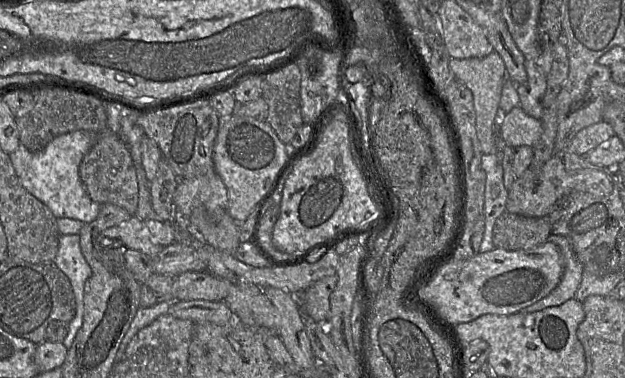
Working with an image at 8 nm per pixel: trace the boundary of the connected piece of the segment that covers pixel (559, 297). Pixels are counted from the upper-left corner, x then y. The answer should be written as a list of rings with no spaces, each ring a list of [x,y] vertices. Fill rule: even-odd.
[[[551,234],[547,240],[554,243],[560,250],[563,274],[557,287],[546,297],[522,309],[520,312],[536,312],[549,307],[562,305],[575,299],[583,275],[583,265],[577,259],[570,242],[563,236]]]

